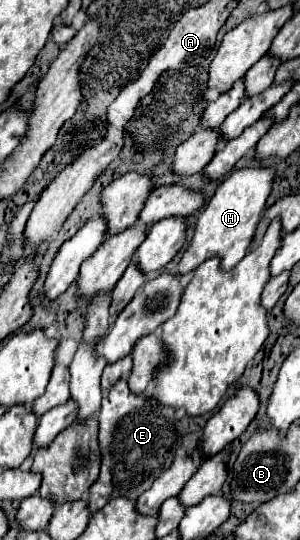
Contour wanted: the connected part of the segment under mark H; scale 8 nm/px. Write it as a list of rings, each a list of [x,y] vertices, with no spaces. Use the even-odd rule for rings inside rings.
[[[240,169],[240,171],[234,171],[224,183],[220,183],[214,197],[202,209],[194,227],[192,241],[178,263],[180,277],[194,271],[198,265],[202,265],[206,259],[212,259],[212,257],[220,259],[222,271],[230,271],[234,265],[242,261],[242,257],[246,255],[252,243],[254,229],[260,221],[260,213],[266,205],[266,197],[272,187],[272,177],[274,173],[270,169]]]

